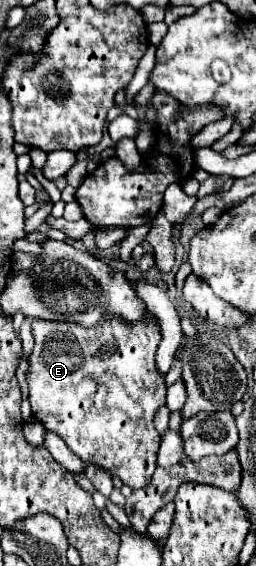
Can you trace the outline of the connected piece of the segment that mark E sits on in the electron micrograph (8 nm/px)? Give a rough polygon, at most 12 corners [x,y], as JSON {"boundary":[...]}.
{"boundary":[[33,321],[33,417],[131,489],[165,405],[159,323]]}

